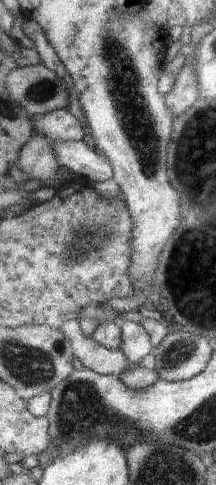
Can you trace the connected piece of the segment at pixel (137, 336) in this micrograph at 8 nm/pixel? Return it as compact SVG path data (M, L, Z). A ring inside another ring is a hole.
M125 322L121 327L122 342L119 349L131 364L139 364L154 346L149 342L149 334L137 322Z

